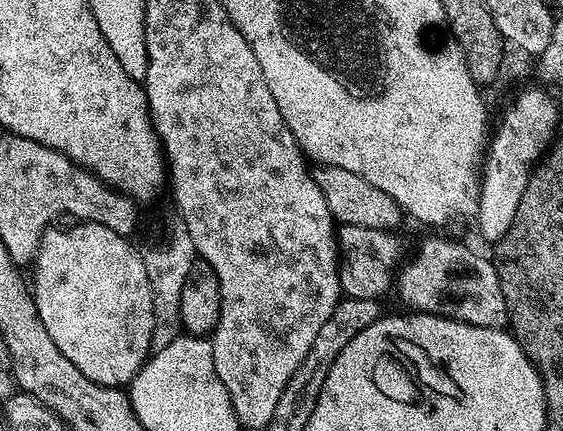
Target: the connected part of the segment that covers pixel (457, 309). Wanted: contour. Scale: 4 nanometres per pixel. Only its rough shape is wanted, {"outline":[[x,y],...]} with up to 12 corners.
{"outline":[[440,237],[401,266],[405,308],[509,326],[493,260]]}

